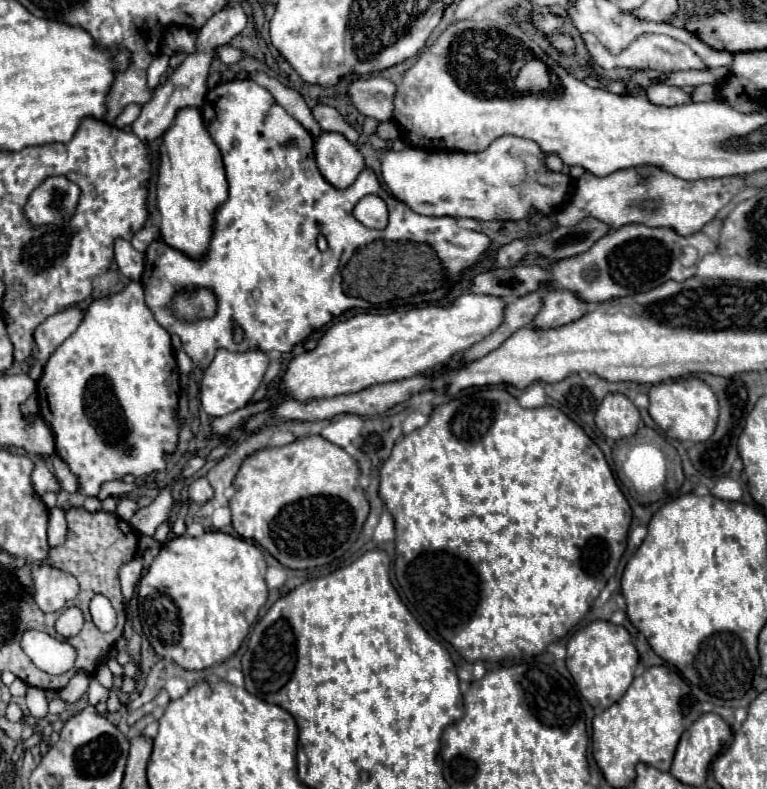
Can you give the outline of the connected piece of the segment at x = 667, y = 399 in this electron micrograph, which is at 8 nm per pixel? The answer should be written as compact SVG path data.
M678 378L654 384L650 388L650 408L648 408L652 420L666 432L666 436L674 440L692 440L702 442L708 440L718 424L718 398L714 396L714 390L700 378Z

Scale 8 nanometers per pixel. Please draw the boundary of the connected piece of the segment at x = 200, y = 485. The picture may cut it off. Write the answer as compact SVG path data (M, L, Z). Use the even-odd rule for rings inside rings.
M198 478L198 480L190 482L188 492L190 492L190 498L194 502L200 502L200 504L204 504L204 502L208 502L212 498L212 486L210 486L210 482L206 478Z

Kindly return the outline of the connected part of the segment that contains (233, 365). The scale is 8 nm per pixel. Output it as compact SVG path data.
M218 350L212 364L204 370L202 386L200 386L200 402L208 416L224 416L230 414L242 406L248 404L248 400L254 396L258 386L262 384L262 378L268 370L270 358L262 350L246 350L246 352L226 352Z

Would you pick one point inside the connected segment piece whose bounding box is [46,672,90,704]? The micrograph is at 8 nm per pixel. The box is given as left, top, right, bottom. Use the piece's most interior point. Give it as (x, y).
(76, 689)

